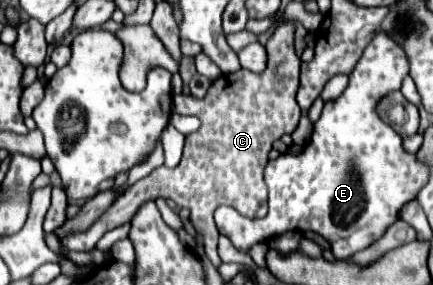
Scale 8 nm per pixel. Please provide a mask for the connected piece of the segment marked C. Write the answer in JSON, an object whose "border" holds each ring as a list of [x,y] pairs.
{"border":[[[282,23],[270,35],[266,43],[266,71],[252,73],[240,69],[236,73],[220,75],[202,99],[174,95],[174,111],[180,115],[194,115],[202,123],[196,133],[186,135],[182,161],[174,169],[154,169],[148,177],[128,187],[88,231],[74,233],[60,245],[72,251],[92,251],[106,231],[128,223],[144,203],[162,197],[172,199],[178,207],[190,209],[190,223],[204,237],[206,255],[212,265],[218,267],[220,257],[216,253],[218,229],[214,223],[214,211],[220,205],[228,205],[246,217],[266,215],[268,191],[264,185],[264,167],[268,163],[268,153],[272,143],[286,133],[290,135],[300,119],[300,107],[296,103],[300,59],[294,51],[294,29],[294,23]]]}

